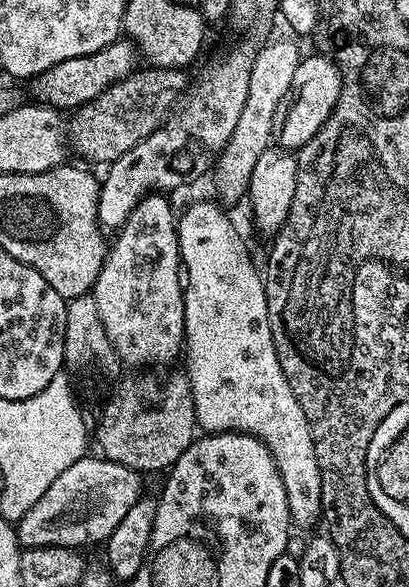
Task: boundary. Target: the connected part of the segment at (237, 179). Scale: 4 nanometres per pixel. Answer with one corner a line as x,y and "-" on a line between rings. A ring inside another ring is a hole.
270,42
259,47
259,54
253,60
253,68
249,72
249,97
245,100
245,108
241,108
237,128
233,128
233,136
225,144
223,153
213,167
215,190
219,193
217,198
223,204
244,201
249,188
249,176
253,176
253,168
257,165
261,152
265,152
272,145
281,107
293,90
293,72
297,72
299,67
301,51
291,42

